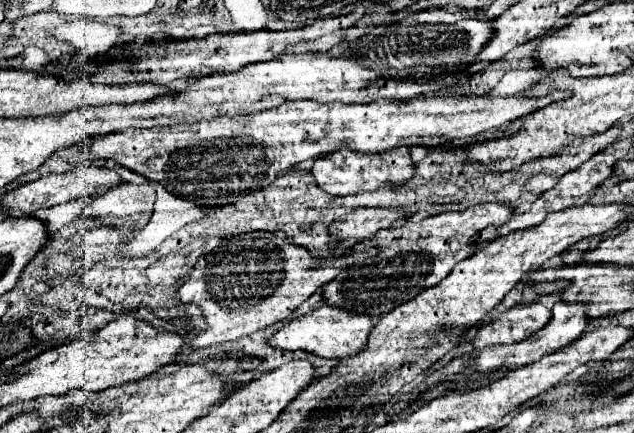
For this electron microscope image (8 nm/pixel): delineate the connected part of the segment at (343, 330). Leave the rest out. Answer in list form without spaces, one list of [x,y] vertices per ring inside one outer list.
[[[323,304],[317,310],[313,310],[311,314],[305,314],[301,318],[291,320],[285,328],[281,328],[277,334],[273,334],[267,342],[273,348],[307,350],[307,352],[313,352],[313,354],[323,356],[323,358],[343,360],[349,356],[357,356],[359,352],[365,350],[367,336],[375,324],[377,324],[377,318],[371,314],[357,314],[357,312],[343,310],[339,306]]]

